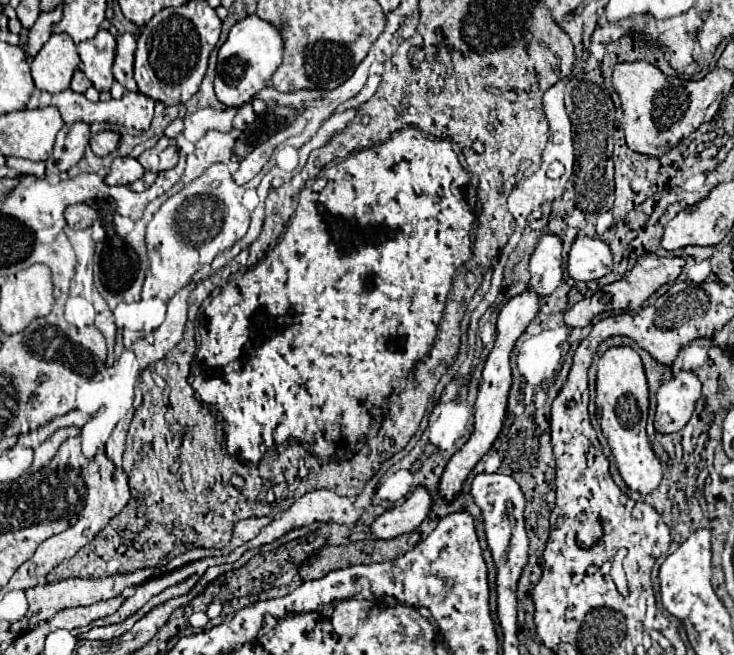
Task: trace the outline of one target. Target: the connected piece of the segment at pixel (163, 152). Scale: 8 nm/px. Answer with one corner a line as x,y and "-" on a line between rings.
161,137
159,143
153,149
147,149
145,153
141,153
137,157
137,161
143,165
145,171
159,173
165,169
173,169
177,165
177,157
179,157
179,151
177,151
177,145
173,143
173,139

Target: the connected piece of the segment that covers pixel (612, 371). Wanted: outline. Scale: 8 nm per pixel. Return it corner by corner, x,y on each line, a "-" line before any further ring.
629,345
609,347
597,363
597,421
613,451
619,473
629,489
643,495
651,493
663,477
659,459
655,457
647,433
645,421
649,411
649,387
643,371
641,357

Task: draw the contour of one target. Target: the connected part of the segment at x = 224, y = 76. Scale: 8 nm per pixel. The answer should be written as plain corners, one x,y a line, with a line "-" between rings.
249,15
247,19
233,25
227,41
219,49
217,59
217,77
215,77
215,95
225,107
241,107
251,101
271,79
273,71
281,65
283,59
283,39
279,27

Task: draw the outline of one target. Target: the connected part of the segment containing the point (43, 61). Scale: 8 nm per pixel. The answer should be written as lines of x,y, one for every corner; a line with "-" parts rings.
65,33
51,35
47,45
43,45
39,55
31,63
31,75
35,87
39,91
49,91
49,93
59,93
63,89
69,89
77,65
79,65
79,53
71,37
67,37

